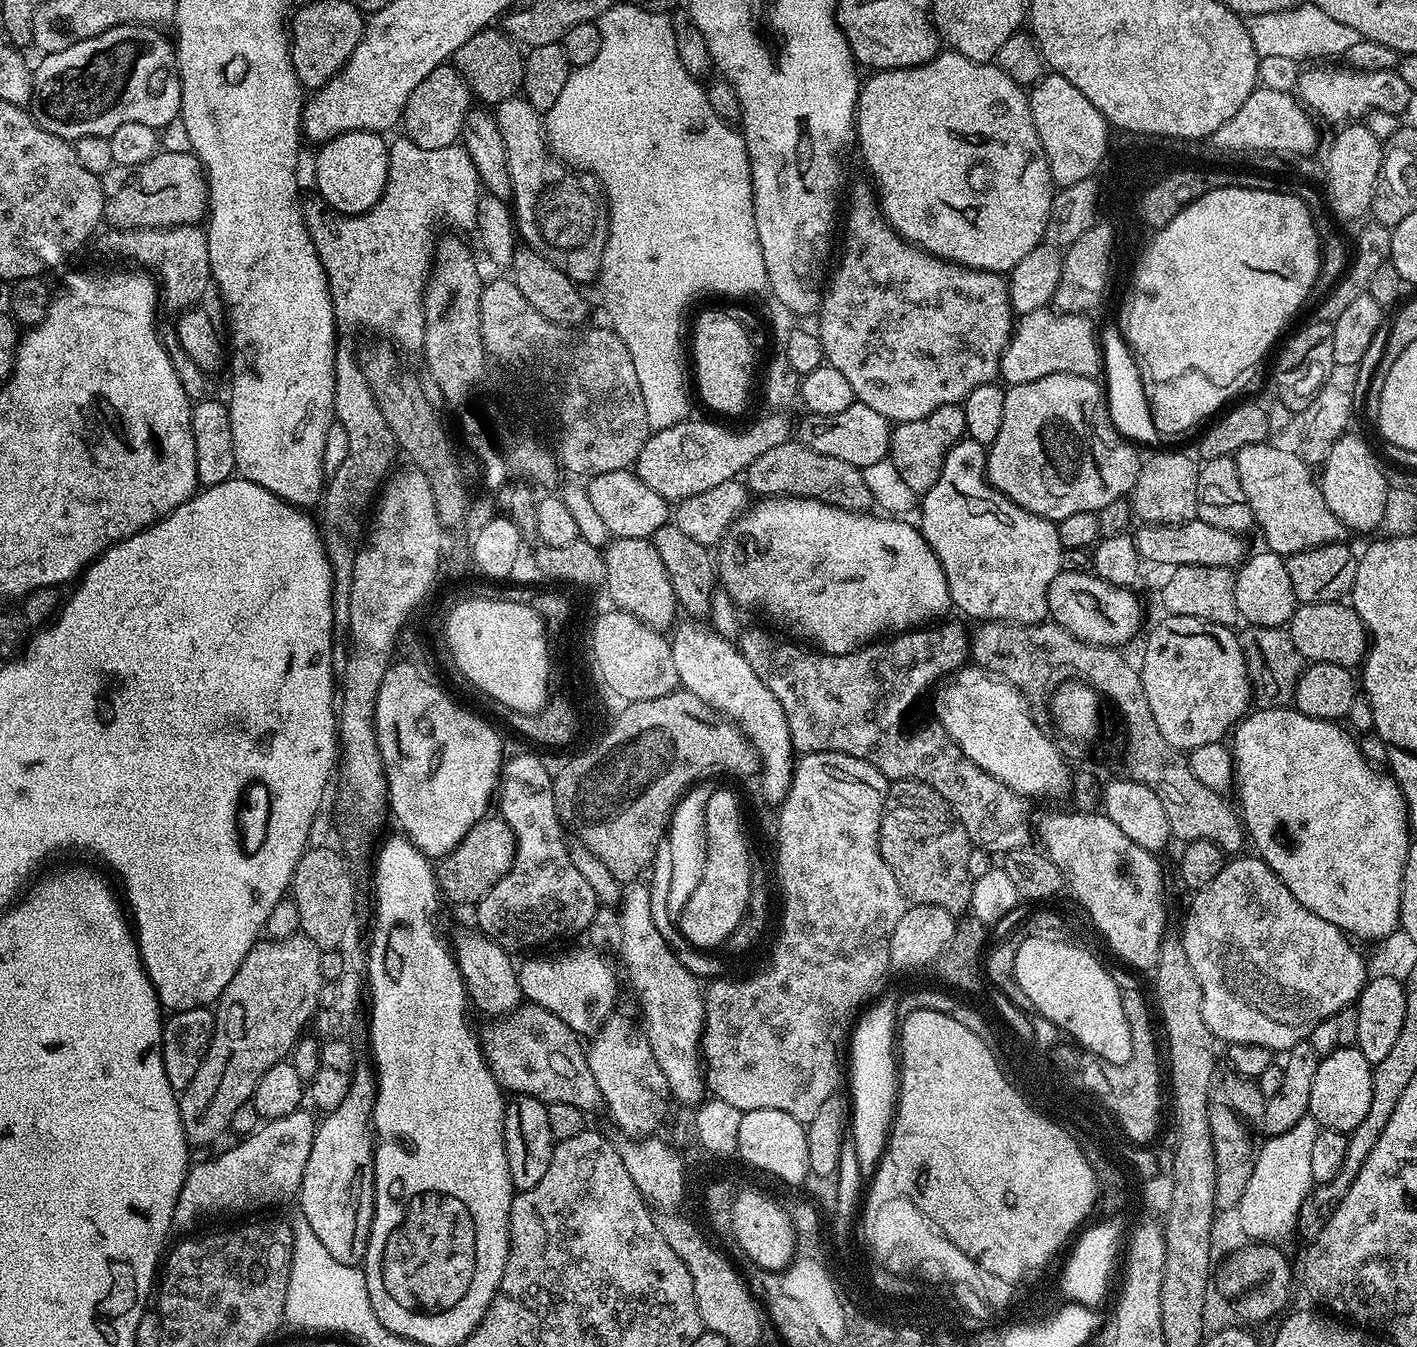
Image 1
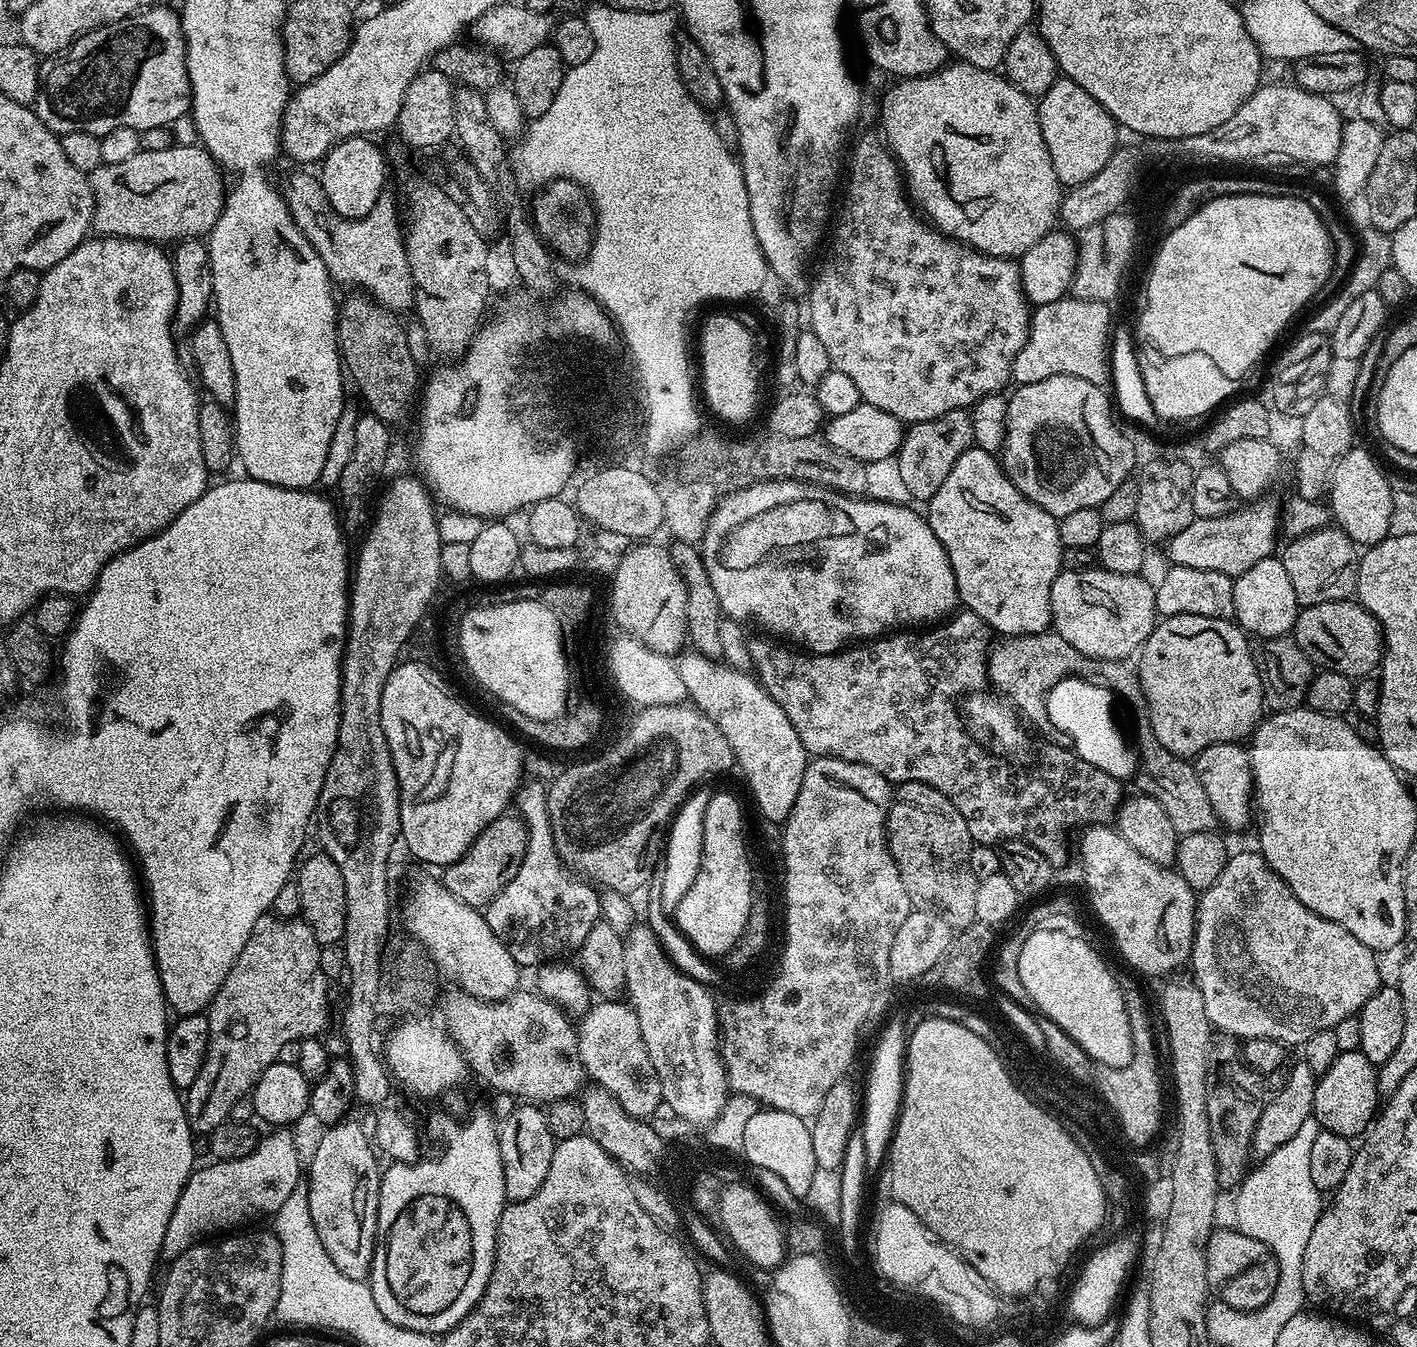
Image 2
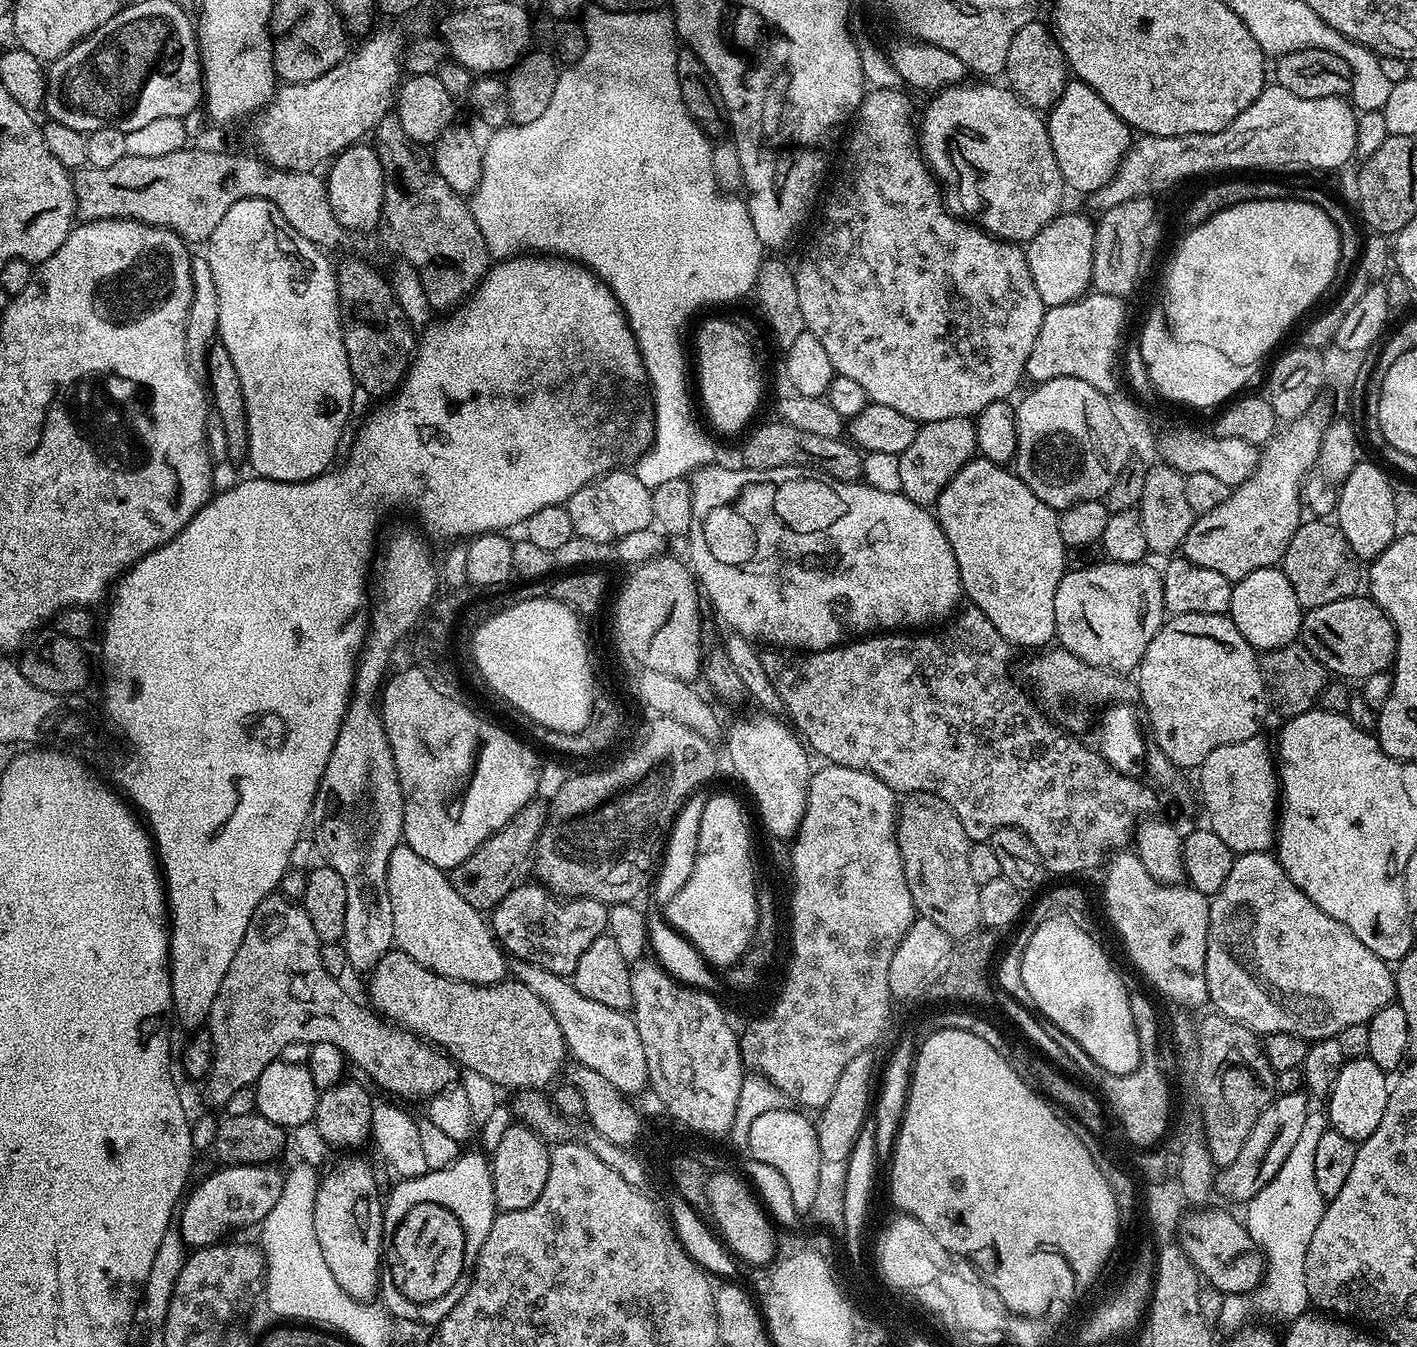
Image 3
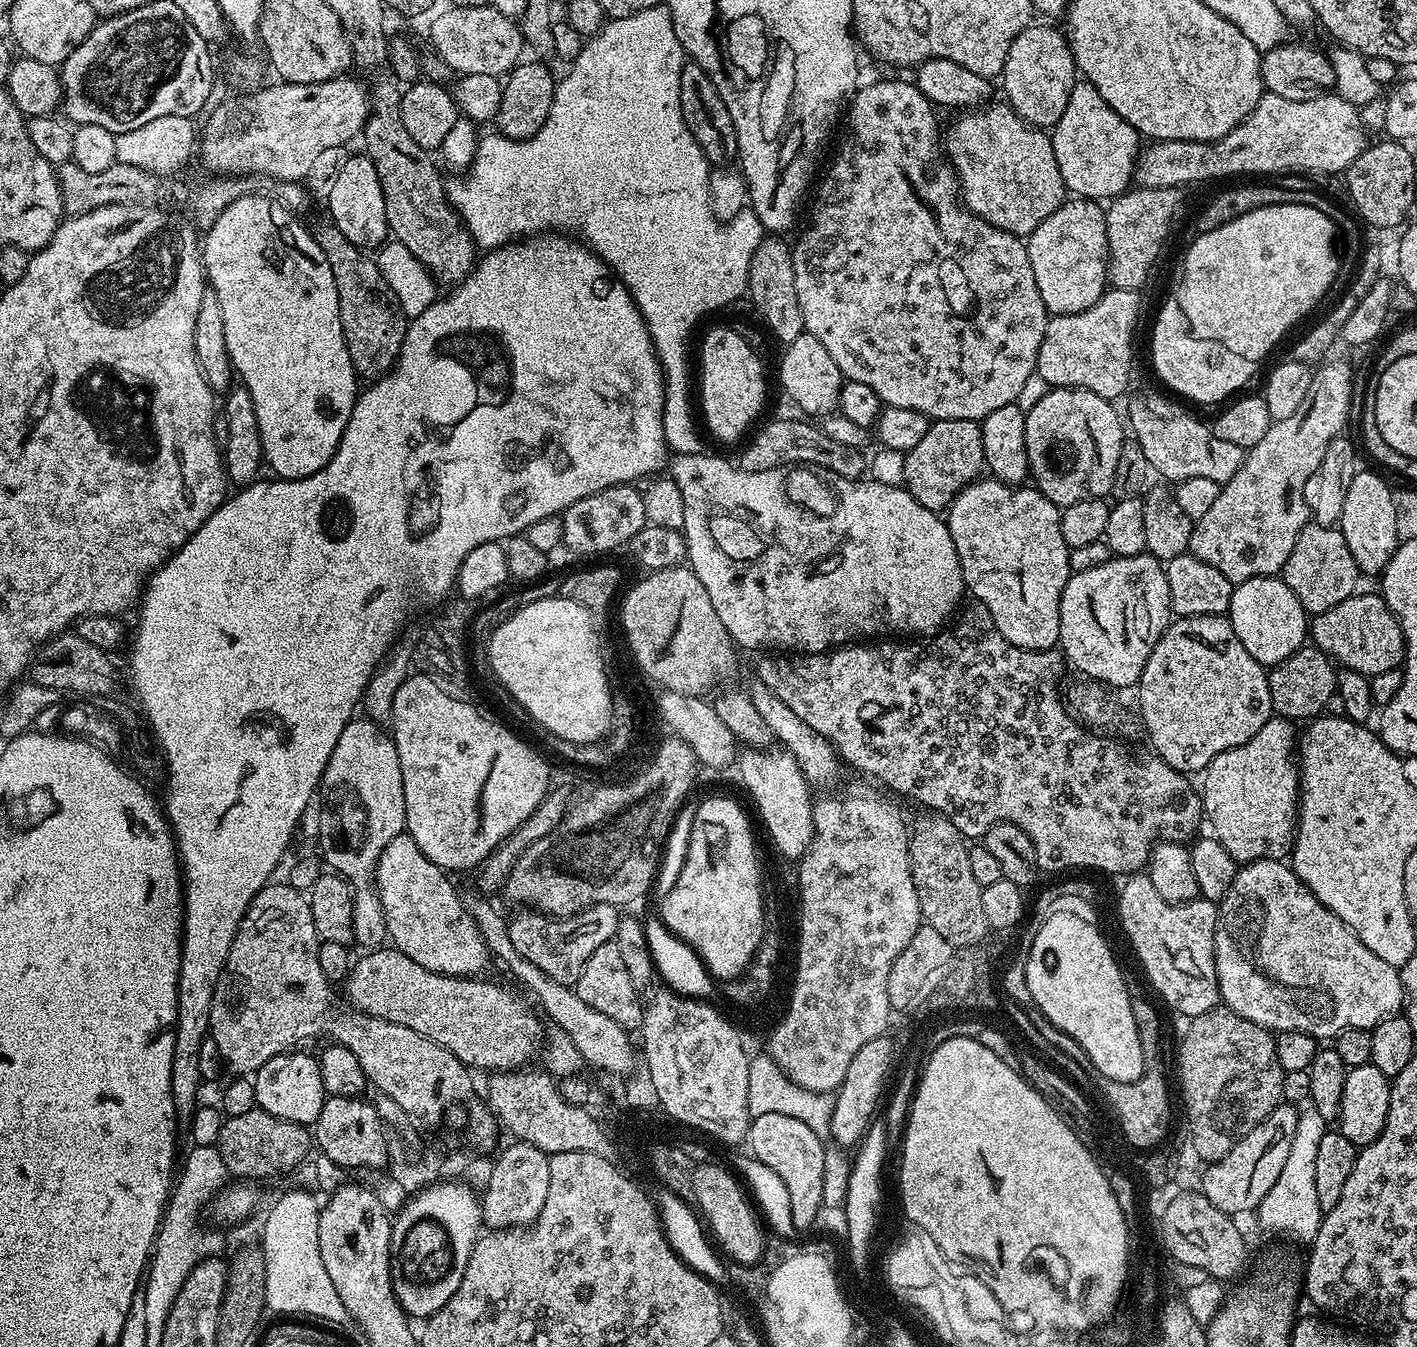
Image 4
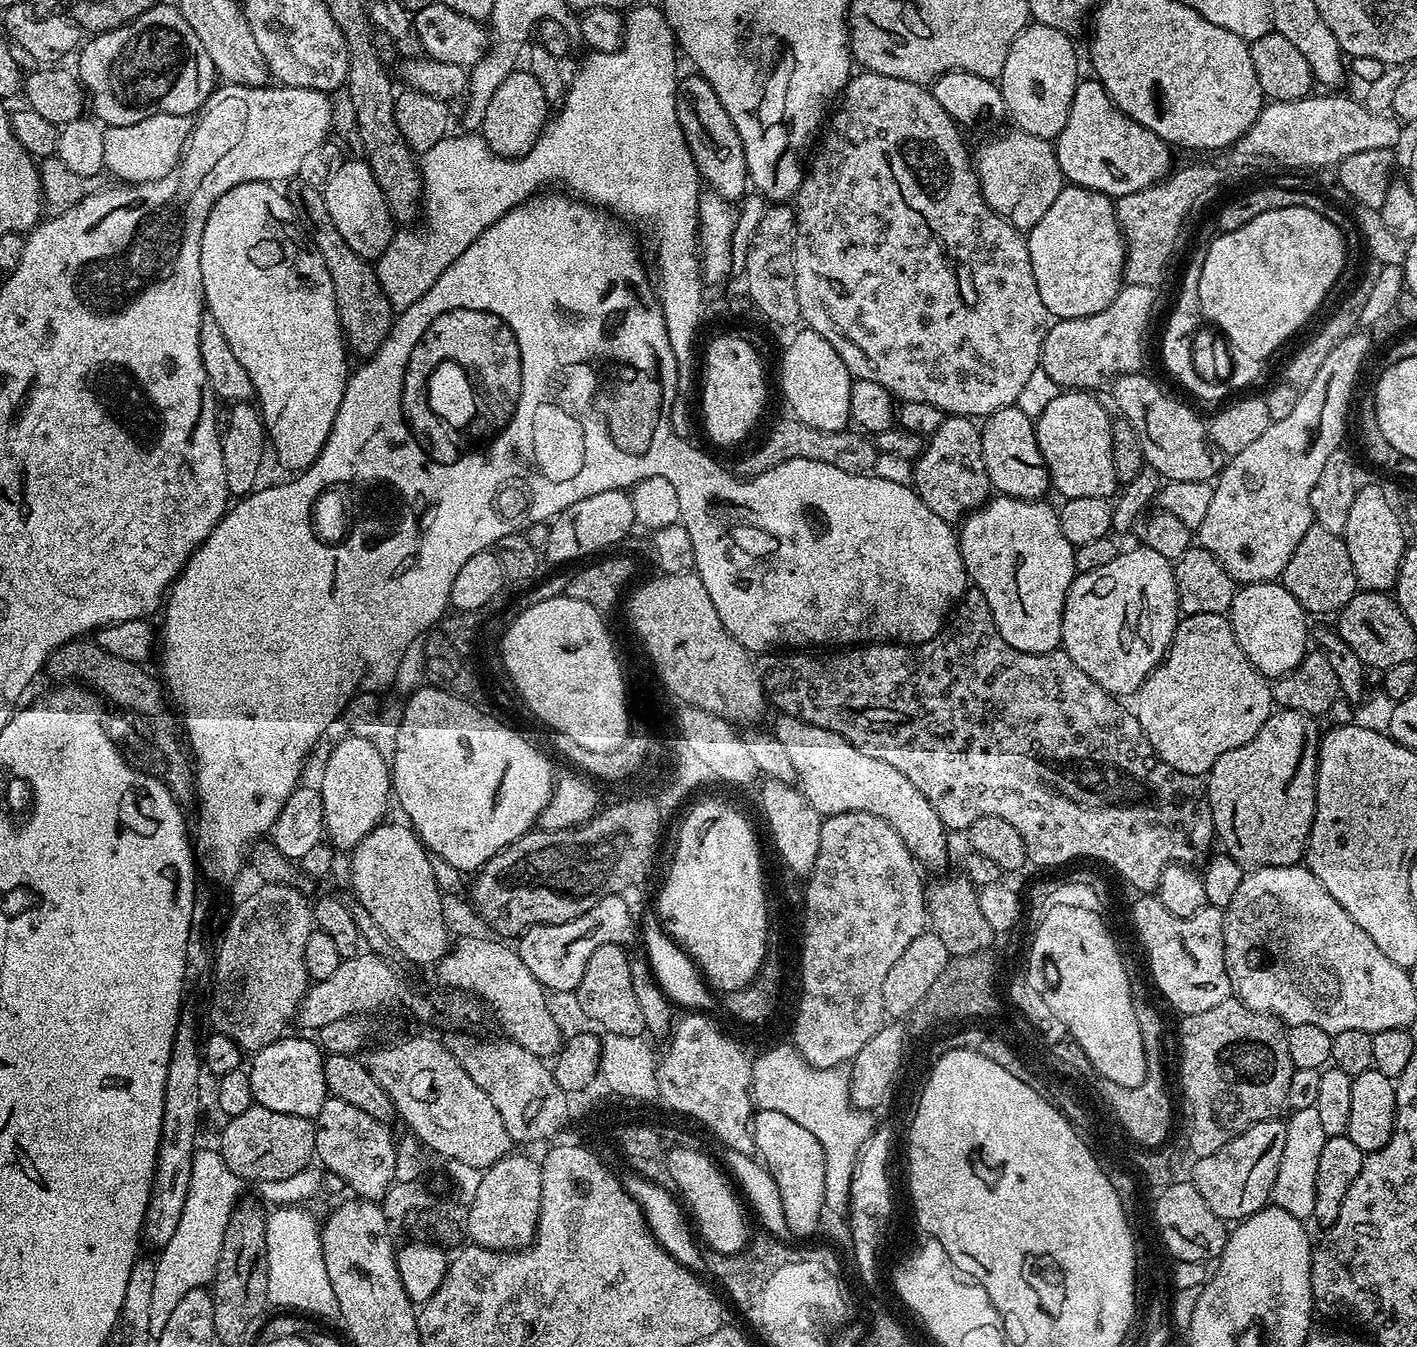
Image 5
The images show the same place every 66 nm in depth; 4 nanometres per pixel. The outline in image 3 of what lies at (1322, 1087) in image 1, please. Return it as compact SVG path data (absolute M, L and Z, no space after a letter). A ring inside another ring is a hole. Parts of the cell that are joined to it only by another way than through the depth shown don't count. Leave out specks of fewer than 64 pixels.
M1359 1056L1353 1060L1345 1060L1337 1078L1326 1097L1326 1124L1329 1129L1342 1138L1350 1138L1357 1142L1370 1138L1374 1130L1382 1123L1382 1114L1386 1111L1389 1077L1368 1056Z

